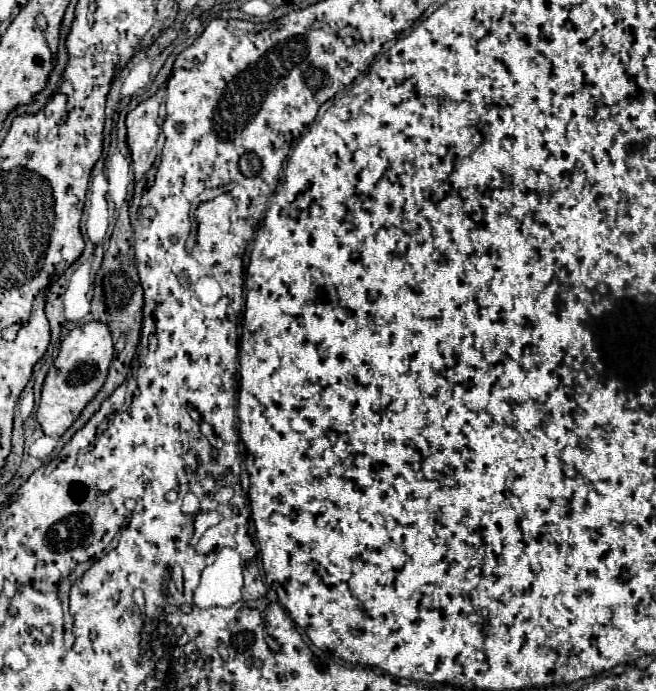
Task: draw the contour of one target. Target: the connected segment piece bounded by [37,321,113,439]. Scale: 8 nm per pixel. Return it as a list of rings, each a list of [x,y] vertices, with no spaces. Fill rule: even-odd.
[[[93,321],[77,325],[61,341],[59,355],[45,377],[41,389],[41,401],[37,407],[37,421],[45,435],[59,439],[73,425],[73,421],[81,415],[85,405],[99,393],[101,385],[105,383],[111,359],[113,359],[113,341],[105,323]]]

